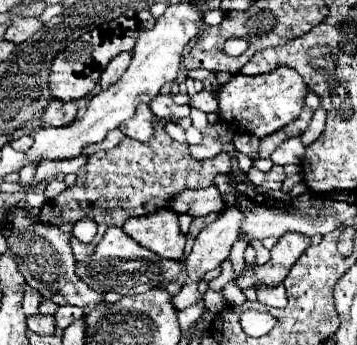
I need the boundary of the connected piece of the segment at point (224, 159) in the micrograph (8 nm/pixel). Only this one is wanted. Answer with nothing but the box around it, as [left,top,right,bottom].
[55,115,231,260]

